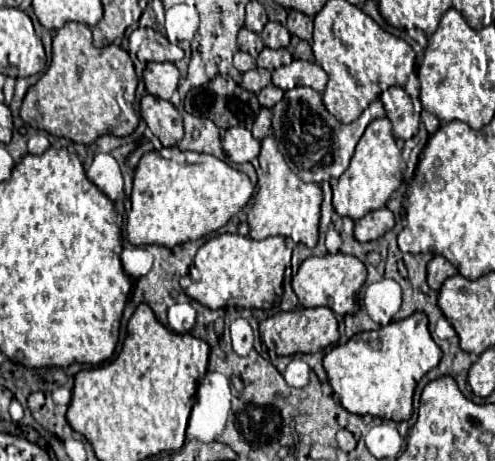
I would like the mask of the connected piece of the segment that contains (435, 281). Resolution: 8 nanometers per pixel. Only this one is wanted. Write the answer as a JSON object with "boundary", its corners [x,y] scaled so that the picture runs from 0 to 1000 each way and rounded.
{"boundary":[[[879,555],[867,573],[863,573],[863,616],[871,620],[871,629],[887,633],[895,612],[903,603],[911,603],[915,594],[923,594],[923,586],[915,581],[911,568],[903,568],[895,555]]]}

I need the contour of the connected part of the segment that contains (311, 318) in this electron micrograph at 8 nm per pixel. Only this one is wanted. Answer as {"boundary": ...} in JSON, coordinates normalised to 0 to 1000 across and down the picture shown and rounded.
{"boundary":[[[648,664],[648,668],[600,668],[588,677],[556,681],[523,703],[527,738],[543,755],[543,764],[556,764],[560,772],[588,772],[588,768],[632,768],[665,746],[677,746],[685,738],[681,694],[677,681]]]}

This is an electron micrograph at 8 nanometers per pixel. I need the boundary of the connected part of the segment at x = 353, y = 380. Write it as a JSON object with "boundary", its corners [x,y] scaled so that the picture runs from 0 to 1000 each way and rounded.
{"boundary":[[[838,677],[818,694],[790,698],[766,716],[725,720],[701,746],[677,751],[657,768],[653,794],[689,881],[725,902],[762,902],[774,911],[826,911],[834,898],[834,850],[842,829],[887,790],[891,755],[863,716],[863,685]]]}

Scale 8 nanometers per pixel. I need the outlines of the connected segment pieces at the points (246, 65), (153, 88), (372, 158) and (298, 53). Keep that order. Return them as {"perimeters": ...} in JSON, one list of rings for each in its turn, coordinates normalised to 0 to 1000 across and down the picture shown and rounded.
{"perimeters":[[[[479,113],[471,134],[475,134],[475,148],[483,156],[499,156],[499,152],[511,152],[515,148],[515,126],[507,117],[499,117],[499,113]]],[[[305,134],[289,152],[289,178],[301,204],[329,213],[329,217],[345,217],[362,182],[362,152],[345,134],[329,134],[329,139]]],[[[786,256],[754,260],[754,269],[741,273],[737,291],[725,304],[705,364],[673,401],[671,445],[677,460],[685,469],[705,469],[709,477],[725,477],[741,460],[774,451],[786,425],[810,403],[814,373],[818,373],[818,351],[790,291],[790,260]]],[[[588,78],[588,95],[580,100],[580,108],[588,113],[592,126],[604,126],[604,130],[620,130],[620,134],[636,134],[632,126],[632,108],[628,108],[628,95],[600,82],[600,78]]]]}

